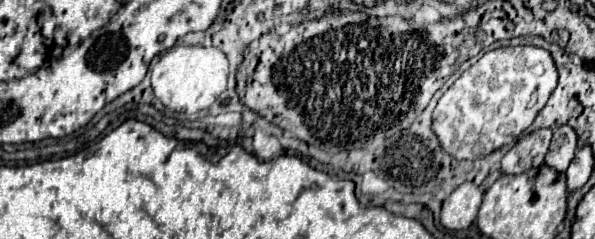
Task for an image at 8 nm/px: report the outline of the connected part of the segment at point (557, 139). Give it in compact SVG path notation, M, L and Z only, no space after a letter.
M560 126L554 130L552 134L552 142L550 142L550 150L546 154L546 166L558 170L558 172L566 172L568 164L572 162L574 154L576 154L576 132L572 132L572 128L568 126Z

